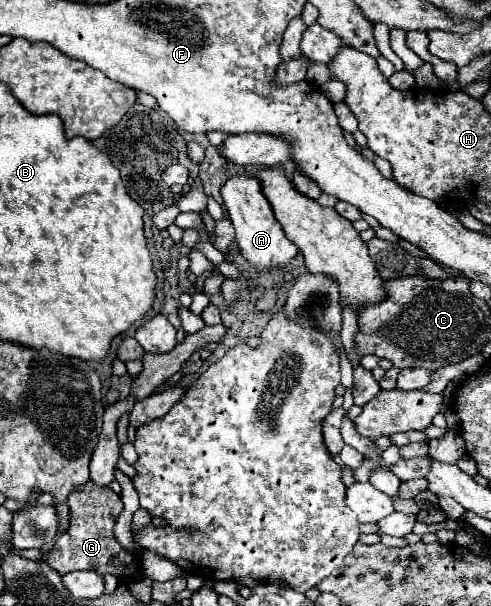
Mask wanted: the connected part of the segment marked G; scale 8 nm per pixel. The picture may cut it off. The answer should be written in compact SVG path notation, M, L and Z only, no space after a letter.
M85 483L79 487L79 491L73 491L69 495L69 527L63 535L59 535L55 547L45 553L45 563L53 567L55 571L95 571L97 575L115 575L121 583L129 583L143 575L141 565L137 563L137 557L123 549L121 543L113 535L113 527L117 523L117 517L123 511L123 501L117 493L113 493L109 487L99 487L95 483Z

